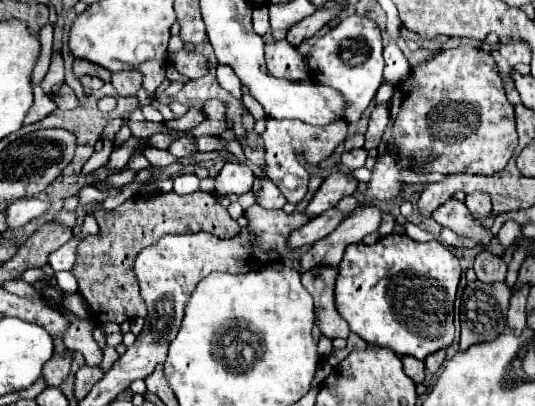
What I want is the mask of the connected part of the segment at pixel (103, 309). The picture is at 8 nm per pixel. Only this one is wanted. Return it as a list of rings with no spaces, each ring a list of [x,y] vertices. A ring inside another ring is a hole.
[[[175,191],[157,193],[157,195],[137,195],[127,199],[113,211],[95,209],[91,215],[97,219],[101,235],[87,235],[81,239],[77,247],[77,259],[71,269],[79,283],[79,293],[87,301],[91,317],[97,323],[123,323],[127,319],[145,317],[147,307],[143,297],[139,295],[139,283],[133,273],[133,261],[141,249],[153,245],[163,235],[169,233],[195,233],[207,231],[217,237],[235,237],[239,233],[239,225],[229,217],[227,209],[221,207],[219,199],[195,191],[191,195],[177,195]]]

